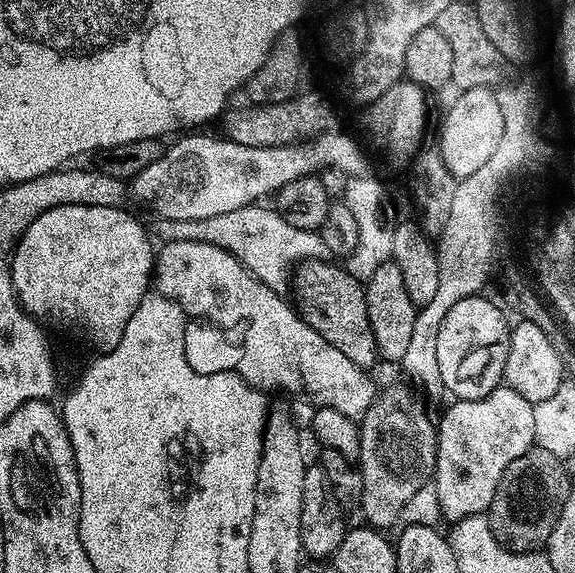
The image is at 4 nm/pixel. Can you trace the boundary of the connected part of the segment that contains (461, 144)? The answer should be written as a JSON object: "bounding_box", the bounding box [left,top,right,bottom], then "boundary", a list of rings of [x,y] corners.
{"bounding_box":[437,87,506,180],"boundary":[[[492,87],[467,89],[456,96],[443,118],[437,149],[447,170],[453,178],[460,180],[479,171],[491,160],[503,140],[506,121],[503,119],[500,97]]]}

